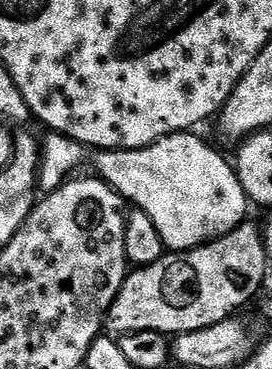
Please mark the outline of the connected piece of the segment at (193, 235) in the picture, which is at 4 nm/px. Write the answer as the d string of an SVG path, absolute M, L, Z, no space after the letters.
M196 132L171 134L141 150L98 150L91 155L92 166L96 169L93 171L111 184L124 197L125 203L137 210L144 210L146 216L154 220L158 236L162 236L165 247L172 252L193 250L195 246L203 246L205 242L213 242L215 238L234 232L234 228L245 225L247 218L244 217L250 209L235 165L229 159L227 162L210 143L203 142L198 135Z

